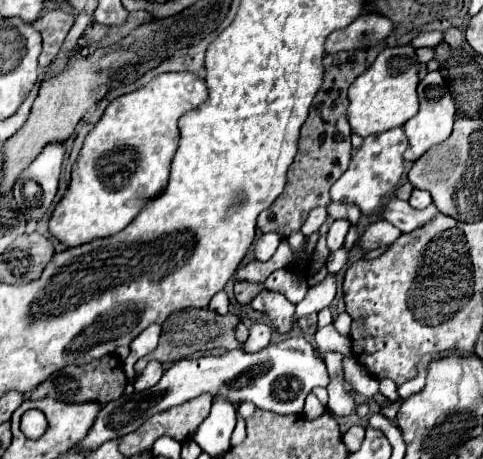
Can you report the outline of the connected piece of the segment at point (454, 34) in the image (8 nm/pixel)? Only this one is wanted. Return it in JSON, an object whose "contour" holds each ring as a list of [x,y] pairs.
{"contour":[[[450,27],[450,29],[446,31],[446,43],[448,43],[450,47],[454,47],[454,49],[460,49],[460,47],[464,45],[464,33],[462,33],[462,29]]]}

